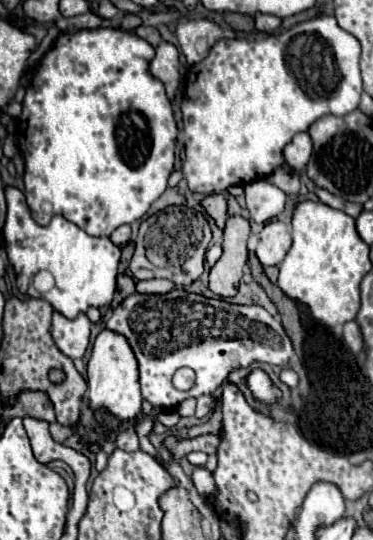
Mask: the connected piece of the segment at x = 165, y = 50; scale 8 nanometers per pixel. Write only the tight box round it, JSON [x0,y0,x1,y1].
[149,41,179,99]

